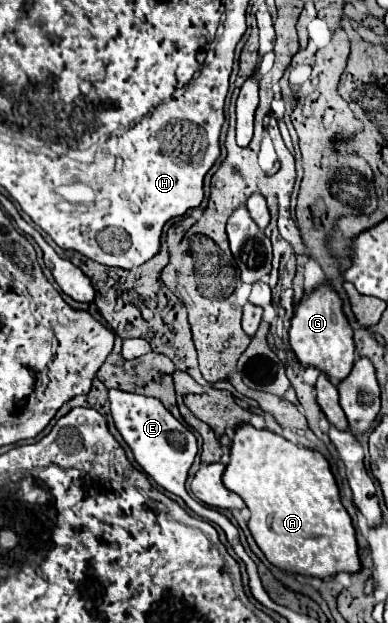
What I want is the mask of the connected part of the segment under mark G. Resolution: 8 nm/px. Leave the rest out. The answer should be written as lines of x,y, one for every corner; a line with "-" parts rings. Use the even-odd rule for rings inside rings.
322,285
296,303
290,325
290,347
304,367
312,365
320,369
334,385
348,377
356,361
352,329
342,313
342,299
336,295
332,287

